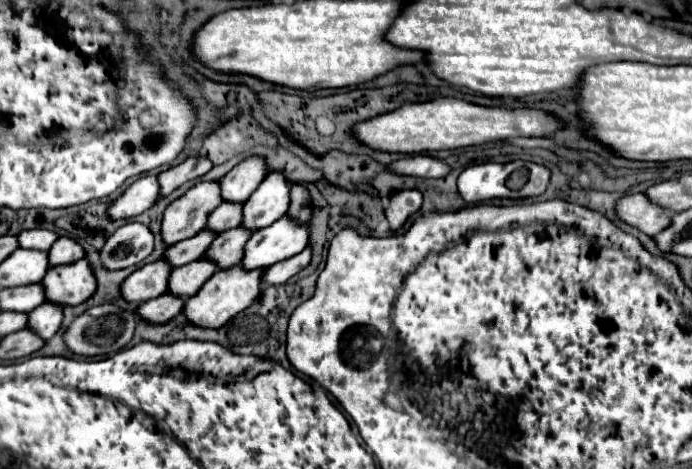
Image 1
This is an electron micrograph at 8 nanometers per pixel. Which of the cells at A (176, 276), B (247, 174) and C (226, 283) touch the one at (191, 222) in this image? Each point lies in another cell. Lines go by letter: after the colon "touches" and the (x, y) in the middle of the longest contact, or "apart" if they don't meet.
A: apart
B: touches (219, 191)
C: apart

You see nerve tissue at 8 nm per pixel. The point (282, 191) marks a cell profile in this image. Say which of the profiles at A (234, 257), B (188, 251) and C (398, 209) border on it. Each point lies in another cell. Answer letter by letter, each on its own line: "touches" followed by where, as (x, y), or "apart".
A: touches (244, 230)
B: apart
C: apart

